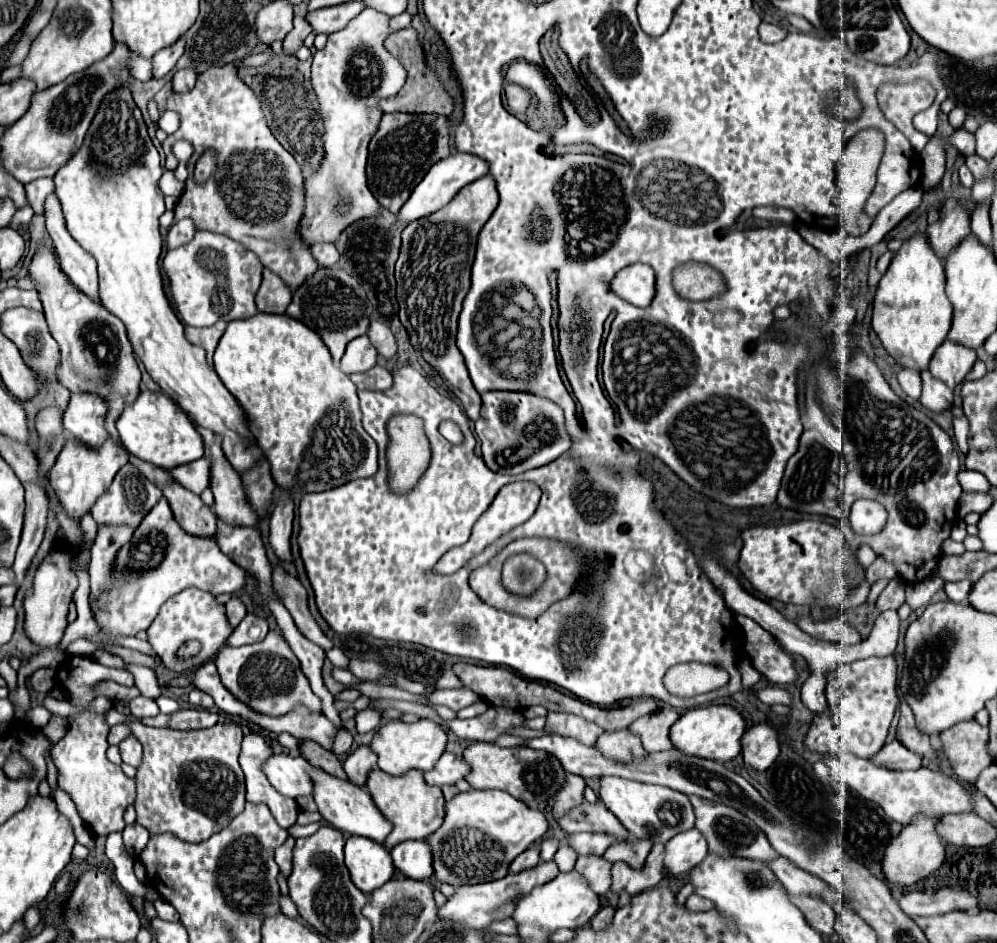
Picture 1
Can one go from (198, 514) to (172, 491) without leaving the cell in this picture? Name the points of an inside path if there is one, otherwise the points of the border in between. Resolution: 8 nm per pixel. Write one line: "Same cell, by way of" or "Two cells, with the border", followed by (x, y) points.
Same cell, by way of (182, 501)

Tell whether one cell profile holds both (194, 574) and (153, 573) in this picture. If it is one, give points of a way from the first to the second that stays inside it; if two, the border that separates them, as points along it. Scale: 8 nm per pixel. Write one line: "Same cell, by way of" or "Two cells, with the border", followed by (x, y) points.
Same cell, by way of (173, 575)

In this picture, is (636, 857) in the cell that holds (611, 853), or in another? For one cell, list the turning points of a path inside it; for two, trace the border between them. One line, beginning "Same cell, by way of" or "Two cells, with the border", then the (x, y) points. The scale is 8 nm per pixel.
Same cell, by way of (624, 852)

